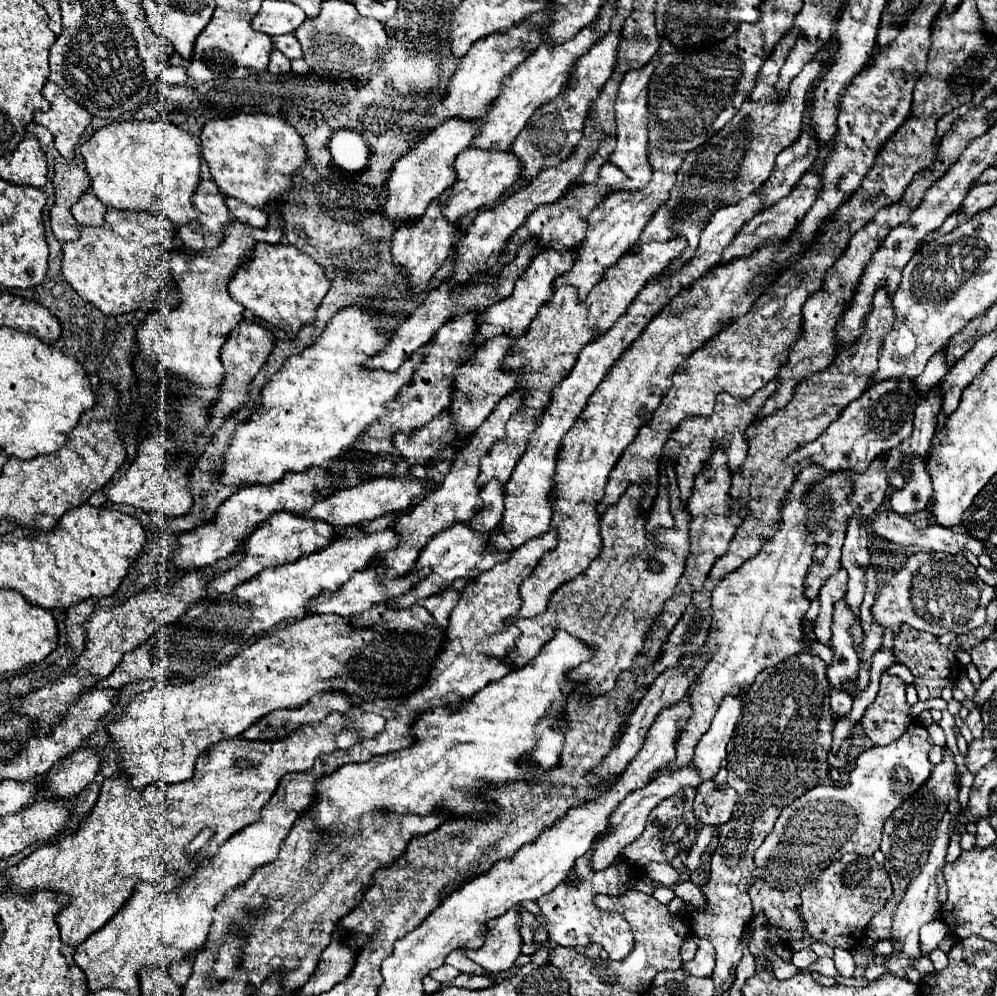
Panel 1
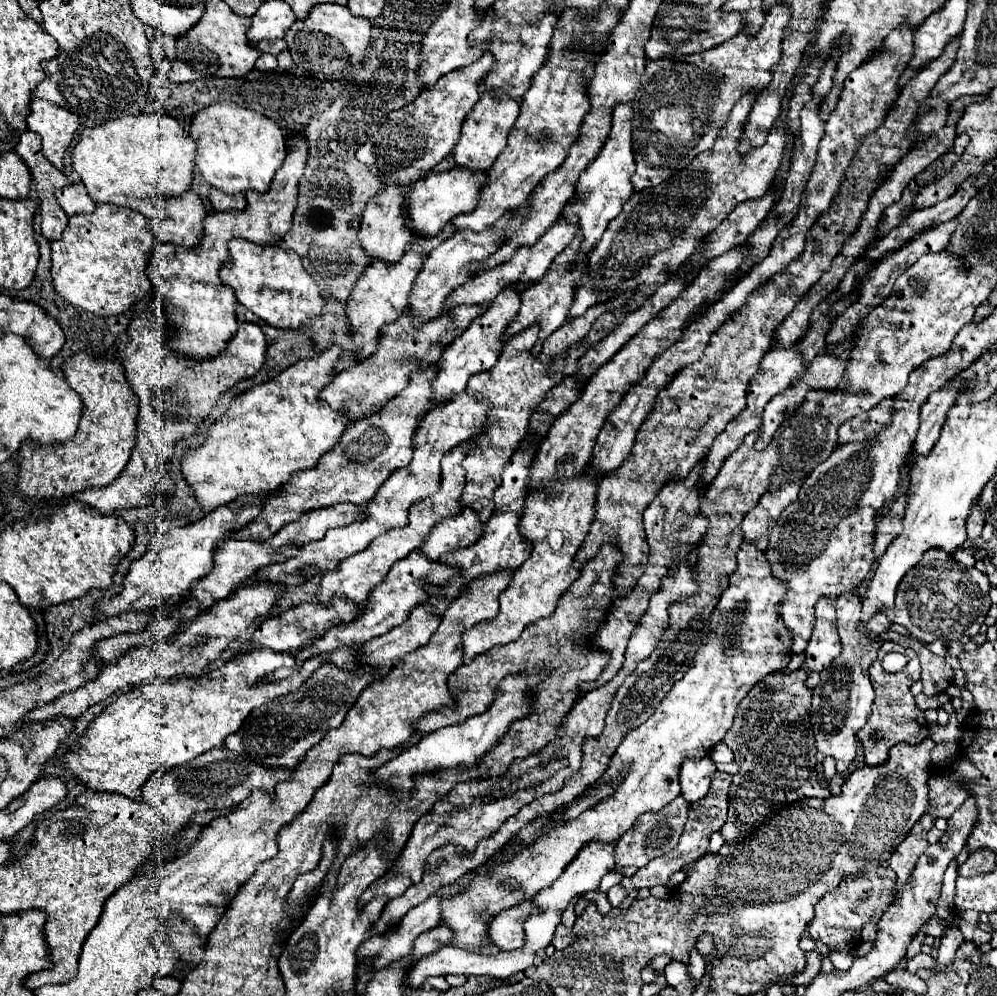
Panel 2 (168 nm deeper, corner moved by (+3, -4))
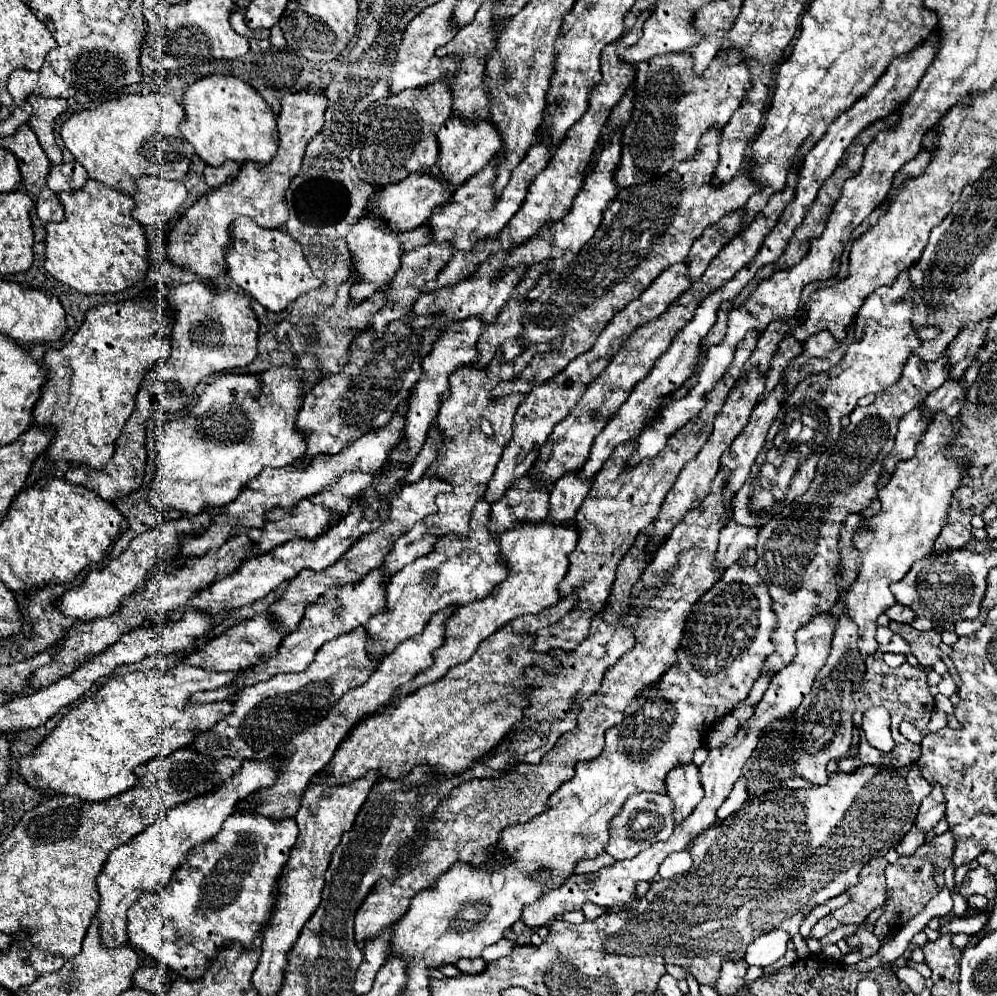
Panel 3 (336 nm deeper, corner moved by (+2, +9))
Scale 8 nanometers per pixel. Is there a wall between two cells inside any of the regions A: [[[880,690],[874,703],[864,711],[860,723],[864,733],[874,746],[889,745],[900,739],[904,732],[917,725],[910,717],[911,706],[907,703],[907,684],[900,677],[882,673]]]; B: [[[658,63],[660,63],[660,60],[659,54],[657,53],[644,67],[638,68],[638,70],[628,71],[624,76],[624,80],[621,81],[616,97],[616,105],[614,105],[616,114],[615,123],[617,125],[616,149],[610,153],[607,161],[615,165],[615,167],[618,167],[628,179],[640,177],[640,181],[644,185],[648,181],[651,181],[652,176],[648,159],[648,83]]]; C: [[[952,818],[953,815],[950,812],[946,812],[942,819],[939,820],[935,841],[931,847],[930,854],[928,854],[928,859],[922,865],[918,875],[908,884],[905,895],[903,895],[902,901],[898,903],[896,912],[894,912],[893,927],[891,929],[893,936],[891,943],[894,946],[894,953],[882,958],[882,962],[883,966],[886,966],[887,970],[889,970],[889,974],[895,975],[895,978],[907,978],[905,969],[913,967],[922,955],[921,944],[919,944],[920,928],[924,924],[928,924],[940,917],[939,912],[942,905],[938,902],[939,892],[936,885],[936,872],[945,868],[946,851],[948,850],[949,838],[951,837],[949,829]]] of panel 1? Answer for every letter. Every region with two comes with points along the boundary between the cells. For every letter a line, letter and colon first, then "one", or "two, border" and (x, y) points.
A: one
B: one
C: one

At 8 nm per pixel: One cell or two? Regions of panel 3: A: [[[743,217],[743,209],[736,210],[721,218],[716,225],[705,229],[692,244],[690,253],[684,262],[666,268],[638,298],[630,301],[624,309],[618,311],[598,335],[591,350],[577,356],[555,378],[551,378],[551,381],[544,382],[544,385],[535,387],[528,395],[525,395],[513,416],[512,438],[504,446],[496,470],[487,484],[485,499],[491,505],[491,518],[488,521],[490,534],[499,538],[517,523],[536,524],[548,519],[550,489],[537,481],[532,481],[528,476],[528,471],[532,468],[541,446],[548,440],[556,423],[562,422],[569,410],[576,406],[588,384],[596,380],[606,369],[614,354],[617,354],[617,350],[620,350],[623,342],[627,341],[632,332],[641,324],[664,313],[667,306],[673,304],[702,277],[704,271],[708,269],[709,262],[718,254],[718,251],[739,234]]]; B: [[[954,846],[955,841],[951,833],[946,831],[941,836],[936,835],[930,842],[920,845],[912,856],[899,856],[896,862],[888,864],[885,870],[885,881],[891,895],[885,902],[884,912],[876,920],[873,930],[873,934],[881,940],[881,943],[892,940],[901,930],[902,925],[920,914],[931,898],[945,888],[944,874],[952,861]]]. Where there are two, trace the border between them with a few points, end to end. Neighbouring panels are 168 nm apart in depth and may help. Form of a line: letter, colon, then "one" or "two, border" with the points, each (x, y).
A: two, border (527, 475), (525, 474), (521, 477), (502, 497), (491, 505)
B: one

